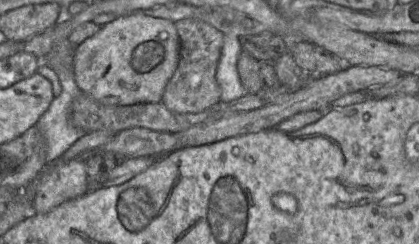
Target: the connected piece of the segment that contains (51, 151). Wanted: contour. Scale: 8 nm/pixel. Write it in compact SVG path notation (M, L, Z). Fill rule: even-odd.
M59 70L55 72L61 83L61 94L54 97L47 111L39 118L35 126L38 128L46 144L46 160L49 165L55 163L62 154L67 151L77 140L85 134L76 129L69 122L69 111L73 100L82 93L78 88L71 70Z

